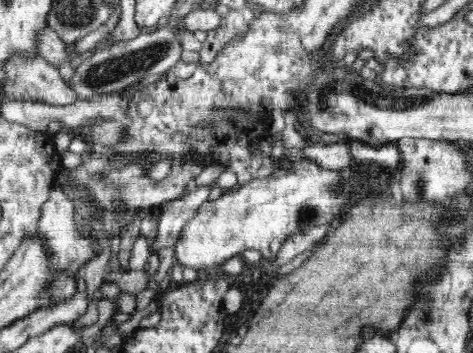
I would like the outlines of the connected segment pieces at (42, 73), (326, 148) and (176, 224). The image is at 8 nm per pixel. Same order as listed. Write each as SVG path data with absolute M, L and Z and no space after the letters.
M39 54L37 57L22 57L12 55L5 62L6 78L1 81L1 93L10 100L34 101L52 106L66 106L75 103L78 98L68 83L60 77L58 69L44 60Z
M323 142L302 149L306 159L328 170L344 171L354 163L351 152L344 142L325 145Z
M214 184L193 186L181 199L172 200L161 206L157 211L157 231L153 250L168 248L179 237L183 226L198 214L198 208L208 200L209 194L215 194Z

